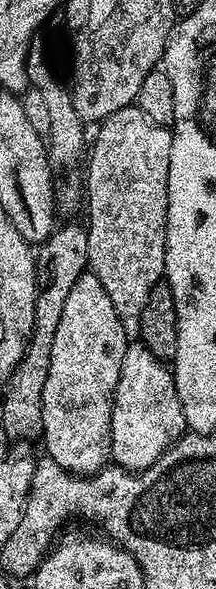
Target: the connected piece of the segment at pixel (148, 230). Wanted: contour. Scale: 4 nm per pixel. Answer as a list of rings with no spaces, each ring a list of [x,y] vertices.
[[[134,104],[113,112],[96,130],[85,162],[87,264],[109,292],[120,318],[137,320],[153,286],[165,278],[171,130],[153,124]]]

